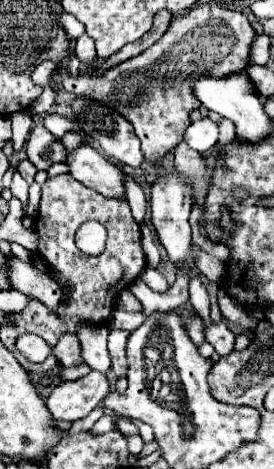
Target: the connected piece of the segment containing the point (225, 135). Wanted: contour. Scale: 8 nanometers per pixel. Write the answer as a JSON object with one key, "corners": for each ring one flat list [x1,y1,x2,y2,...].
{"corners":[[209,113,209,117,219,125,219,145,225,145,235,139,233,123,229,123,227,119,221,119,221,115,217,115,217,113]]}

